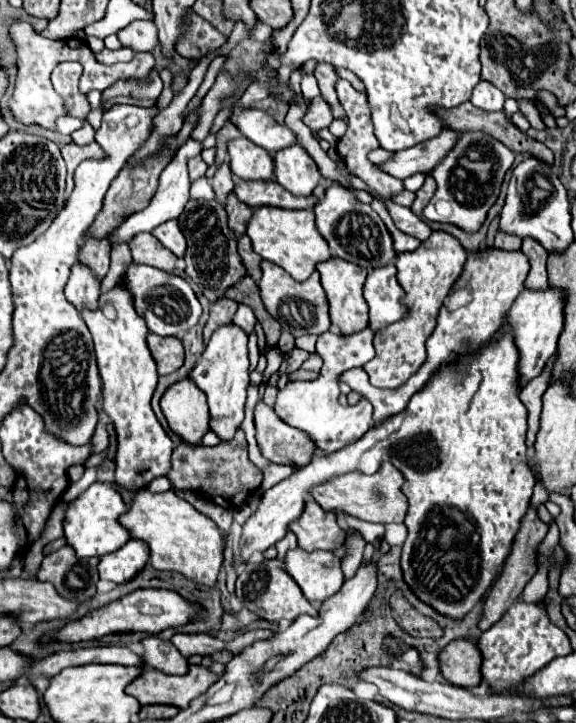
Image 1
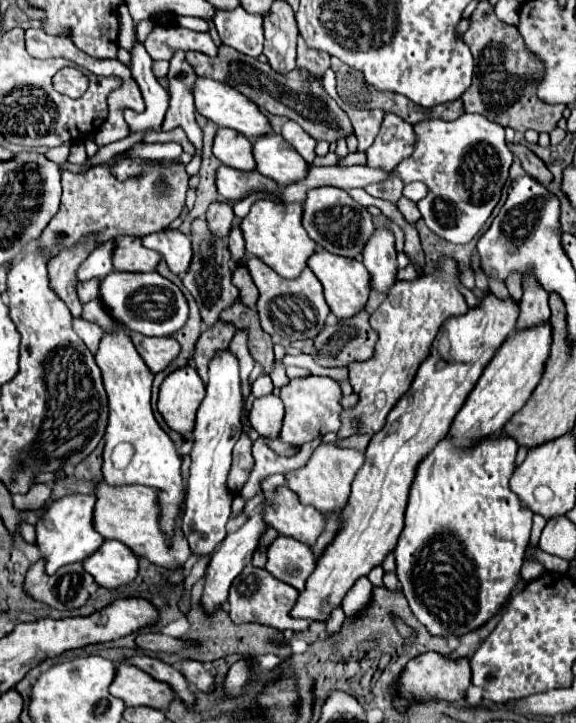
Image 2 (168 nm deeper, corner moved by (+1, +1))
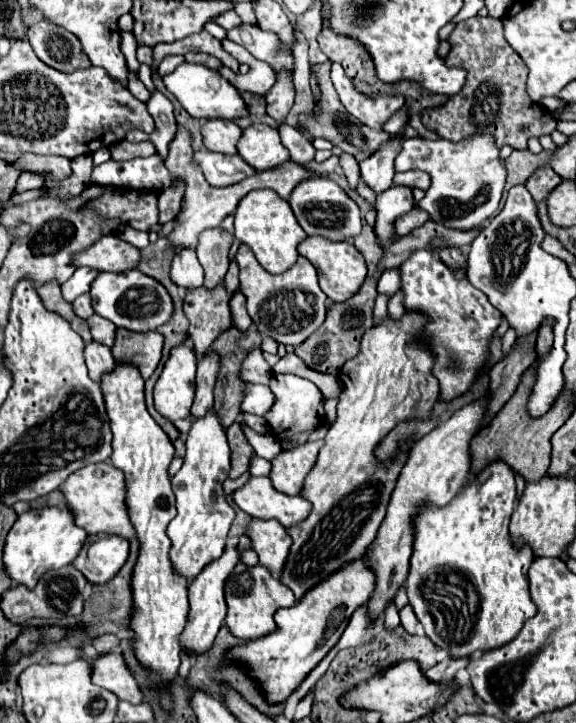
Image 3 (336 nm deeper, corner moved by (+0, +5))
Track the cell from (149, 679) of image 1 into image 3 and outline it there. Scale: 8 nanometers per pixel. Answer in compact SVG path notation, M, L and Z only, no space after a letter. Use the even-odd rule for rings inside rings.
M109 652L103 654L99 660L93 662L93 684L111 690L117 694L119 700L141 704L143 702L143 690L137 684L137 678L133 670L123 660L123 654Z

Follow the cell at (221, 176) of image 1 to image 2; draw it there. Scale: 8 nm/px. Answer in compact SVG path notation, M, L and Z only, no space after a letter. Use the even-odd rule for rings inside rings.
M212 202L204 218L206 218L208 230L210 230L214 236L226 238L226 236L230 234L230 230L232 230L232 220L234 220L234 214L232 214L232 206L230 206L230 204Z

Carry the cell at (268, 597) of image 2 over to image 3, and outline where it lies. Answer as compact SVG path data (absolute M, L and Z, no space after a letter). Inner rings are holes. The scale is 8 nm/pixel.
M239 562L233 570L233 574L225 582L225 600L227 600L227 618L225 624L229 626L231 634L243 640L257 640L265 634L273 634L277 630L275 626L275 612L279 608L289 608L297 600L289 586L281 584L279 578L273 578L263 566L247 566Z

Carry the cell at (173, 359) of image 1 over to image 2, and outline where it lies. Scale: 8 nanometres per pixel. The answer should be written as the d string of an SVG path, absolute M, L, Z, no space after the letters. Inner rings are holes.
M128 332L128 334L132 338L134 348L138 350L142 360L146 362L146 366L154 374L164 370L180 352L180 344L170 336L166 336L166 338L148 338L148 336L140 336L138 332Z

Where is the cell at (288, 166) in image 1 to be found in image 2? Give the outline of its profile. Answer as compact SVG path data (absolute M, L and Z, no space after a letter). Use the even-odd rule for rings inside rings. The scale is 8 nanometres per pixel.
M274 132L258 136L252 144L252 154L256 160L256 170L262 176L274 180L278 186L300 180L300 176L308 172L304 158L280 134Z

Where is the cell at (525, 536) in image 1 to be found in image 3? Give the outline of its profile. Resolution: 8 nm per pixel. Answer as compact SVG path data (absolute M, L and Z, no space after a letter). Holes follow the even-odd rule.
M445 658L443 662L439 662L439 664L435 664L433 668L429 668L429 670L425 672L425 676L427 676L429 680L433 680L433 682L447 682L447 680L451 680L451 678L455 676L457 670L467 668L469 660L471 660L471 658Z

